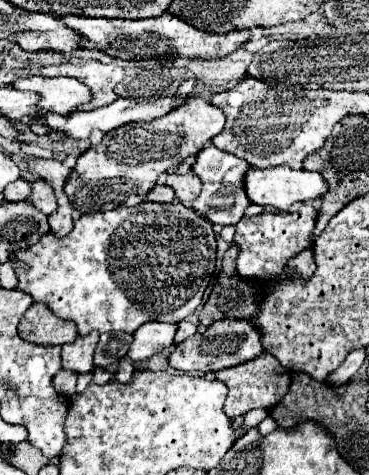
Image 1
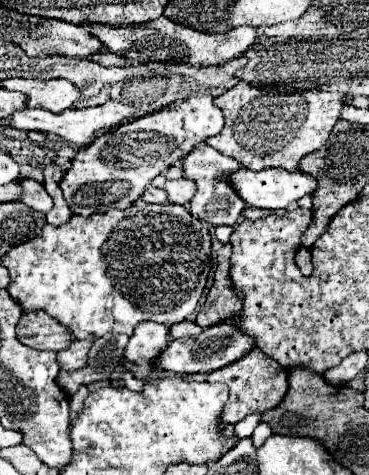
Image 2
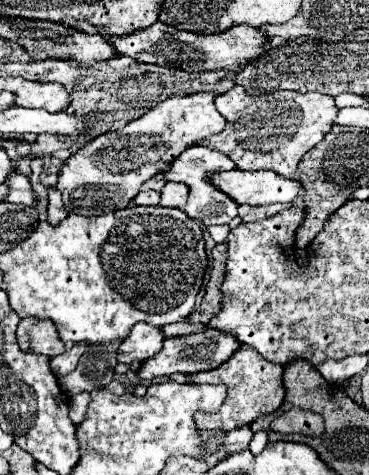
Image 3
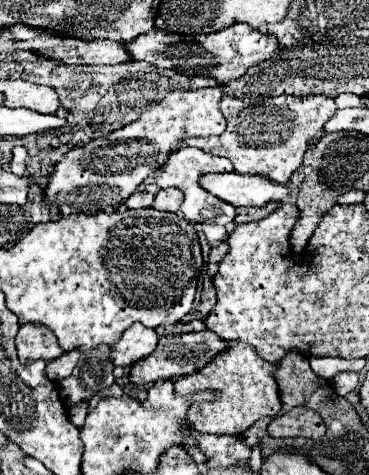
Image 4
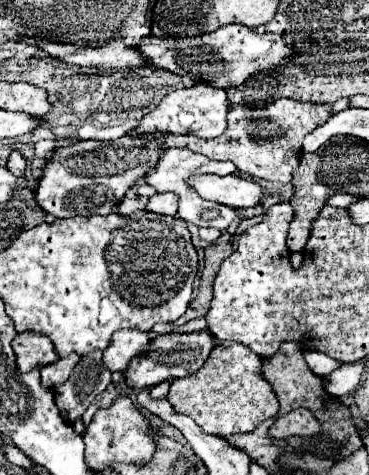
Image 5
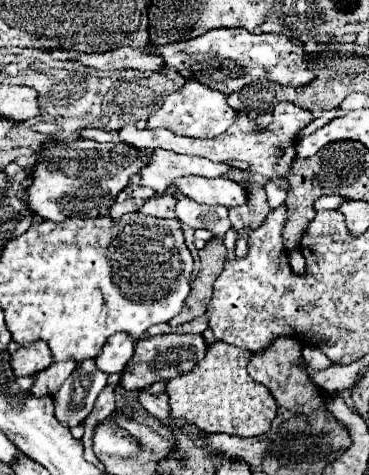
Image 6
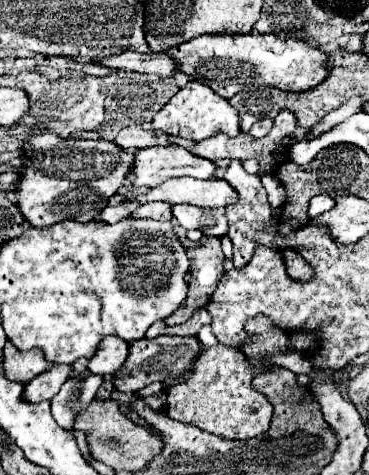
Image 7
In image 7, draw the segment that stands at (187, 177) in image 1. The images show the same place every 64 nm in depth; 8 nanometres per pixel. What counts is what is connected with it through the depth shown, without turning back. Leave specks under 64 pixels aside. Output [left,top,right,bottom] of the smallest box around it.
[132,202,172,220]

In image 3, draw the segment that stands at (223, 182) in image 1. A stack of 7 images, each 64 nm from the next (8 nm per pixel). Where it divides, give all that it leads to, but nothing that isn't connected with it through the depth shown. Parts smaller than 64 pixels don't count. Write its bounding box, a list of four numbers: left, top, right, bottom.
[164,146,238,226]

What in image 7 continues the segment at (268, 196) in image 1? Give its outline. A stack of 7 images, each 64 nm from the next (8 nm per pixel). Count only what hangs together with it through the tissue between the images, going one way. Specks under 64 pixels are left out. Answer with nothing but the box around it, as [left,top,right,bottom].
[134,178,236,208]

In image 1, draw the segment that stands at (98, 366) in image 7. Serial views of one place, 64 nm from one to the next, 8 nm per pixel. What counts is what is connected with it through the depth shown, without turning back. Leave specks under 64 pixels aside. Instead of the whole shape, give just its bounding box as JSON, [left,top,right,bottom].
[128,322,176,362]

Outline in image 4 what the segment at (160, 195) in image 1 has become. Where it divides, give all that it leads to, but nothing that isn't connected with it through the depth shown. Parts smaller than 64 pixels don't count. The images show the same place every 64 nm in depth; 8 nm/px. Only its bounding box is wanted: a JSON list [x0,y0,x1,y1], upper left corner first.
[126,190,154,208]

